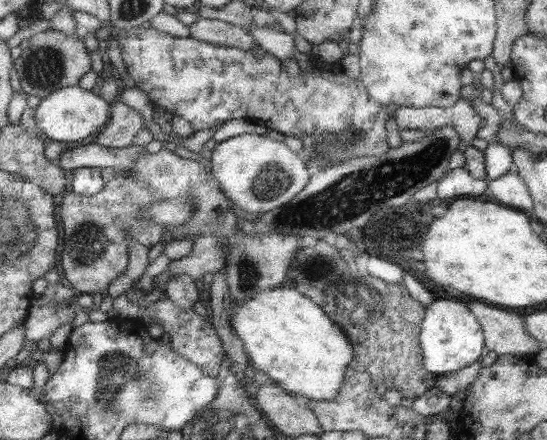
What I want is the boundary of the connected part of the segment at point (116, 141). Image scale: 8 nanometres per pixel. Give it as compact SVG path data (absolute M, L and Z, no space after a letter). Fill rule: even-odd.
M117 100L111 105L110 123L99 134L97 142L114 148L132 145L134 137L143 130L144 121L140 113Z

